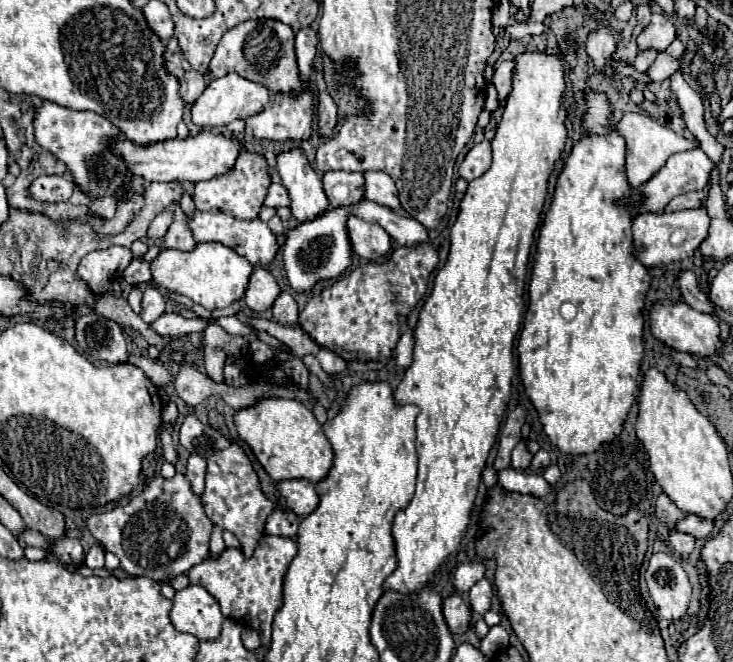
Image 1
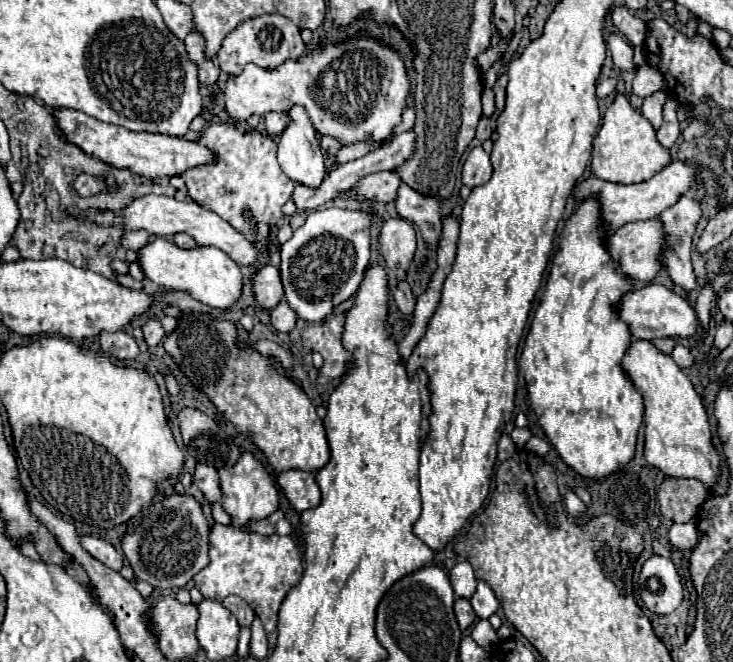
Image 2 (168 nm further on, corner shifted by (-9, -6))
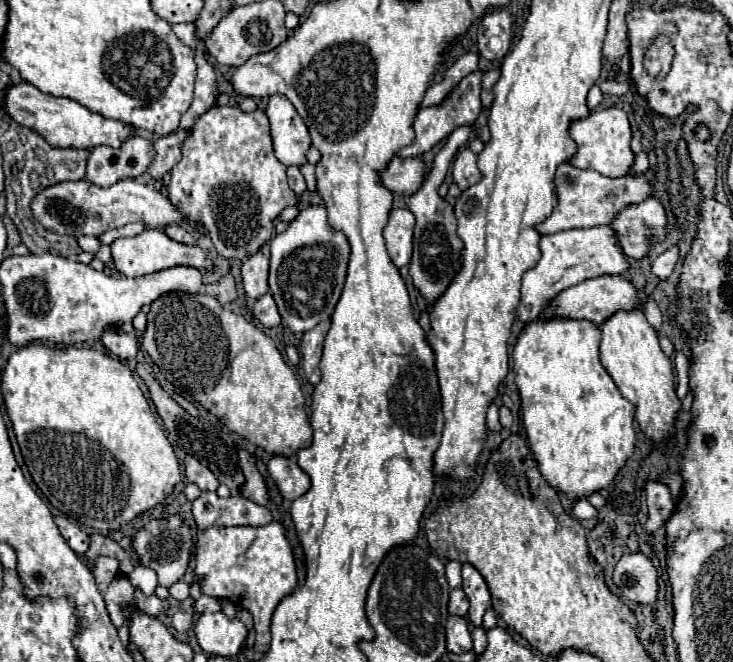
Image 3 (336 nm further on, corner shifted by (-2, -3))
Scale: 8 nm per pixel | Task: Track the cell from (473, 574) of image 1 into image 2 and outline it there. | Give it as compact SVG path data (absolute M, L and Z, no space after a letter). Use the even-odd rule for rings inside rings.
M460 562L450 570L450 582L460 598L472 598L472 594L476 592L474 570L468 562Z

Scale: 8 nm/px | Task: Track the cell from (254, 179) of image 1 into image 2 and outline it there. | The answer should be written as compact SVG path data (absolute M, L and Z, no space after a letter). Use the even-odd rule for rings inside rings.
M216 122L202 132L198 142L206 144L218 156L218 162L190 168L190 172L182 174L188 196L202 208L234 224L240 232L246 232L250 240L264 242L272 226L282 218L282 206L290 200L294 190L294 182L282 172L276 160L276 140L258 130L242 134L234 126Z

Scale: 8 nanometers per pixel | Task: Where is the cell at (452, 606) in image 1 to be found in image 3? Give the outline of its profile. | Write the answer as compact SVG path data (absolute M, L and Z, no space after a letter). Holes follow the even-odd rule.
M461 587L451 589L451 595L449 595L449 615L465 617L467 611L469 611L469 599L467 599L465 591Z

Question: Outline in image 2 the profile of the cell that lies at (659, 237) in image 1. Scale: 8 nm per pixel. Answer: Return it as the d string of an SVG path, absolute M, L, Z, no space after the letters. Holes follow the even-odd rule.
M658 218L646 220L646 222L626 224L626 226L612 232L612 236L608 238L608 250L610 250L612 258L620 264L620 270L628 278L632 278L636 282L650 282L662 268L660 254L666 250L664 224Z

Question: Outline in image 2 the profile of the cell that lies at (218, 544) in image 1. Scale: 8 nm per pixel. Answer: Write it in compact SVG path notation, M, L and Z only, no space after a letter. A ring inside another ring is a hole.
M196 464L194 484L202 490L204 500L210 506L214 506L220 500L220 488L218 488L218 472L216 472L216 468L212 468L208 464Z

